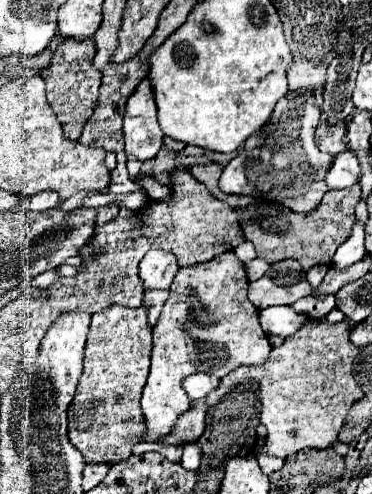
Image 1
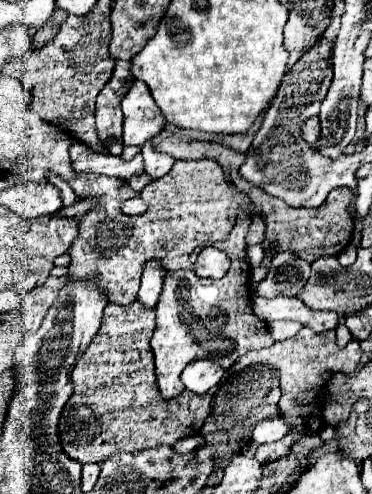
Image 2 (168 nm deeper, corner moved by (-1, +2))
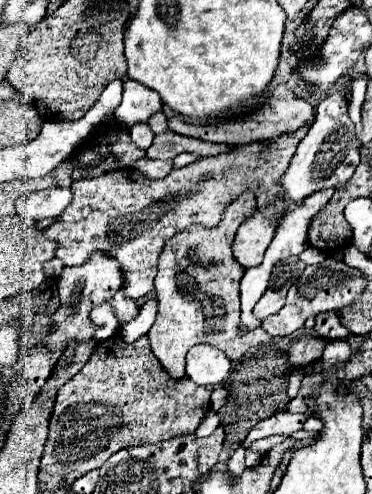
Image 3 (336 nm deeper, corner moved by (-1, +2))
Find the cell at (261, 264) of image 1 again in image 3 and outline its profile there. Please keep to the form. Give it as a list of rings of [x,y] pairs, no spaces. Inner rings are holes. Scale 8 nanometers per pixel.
[[[308,247],[298,257],[307,265],[318,265],[318,263],[322,263],[326,259],[326,255],[314,247]]]

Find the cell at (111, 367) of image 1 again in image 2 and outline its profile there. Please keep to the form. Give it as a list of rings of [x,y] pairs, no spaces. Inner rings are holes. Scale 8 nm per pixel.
[[[138,301],[126,307],[114,305],[114,303],[106,305],[98,335],[92,339],[84,357],[80,357],[80,361],[72,371],[74,393],[64,405],[58,421],[62,451],[70,459],[82,465],[102,463],[106,457],[110,457],[116,451],[138,451],[138,449],[150,449],[156,445],[174,445],[182,437],[196,435],[202,429],[204,419],[210,415],[212,395],[182,391],[174,399],[160,397],[156,375],[154,375],[154,355],[150,349],[152,333],[154,333],[154,309],[144,309]]]

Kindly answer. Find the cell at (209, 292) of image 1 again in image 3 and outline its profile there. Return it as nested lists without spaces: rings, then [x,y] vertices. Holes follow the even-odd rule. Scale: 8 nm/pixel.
[[[244,191],[226,207],[218,227],[186,229],[164,245],[156,275],[158,315],[148,331],[148,339],[152,353],[172,379],[184,377],[186,353],[194,345],[208,343],[224,351],[230,361],[240,361],[248,351],[274,341],[262,327],[248,333],[242,333],[240,329],[238,283],[244,275],[244,267],[236,265],[236,259],[232,257],[232,241],[238,225],[252,217],[252,211],[256,211],[256,197],[252,191]],[[210,261],[216,263],[216,267],[210,267]]]

